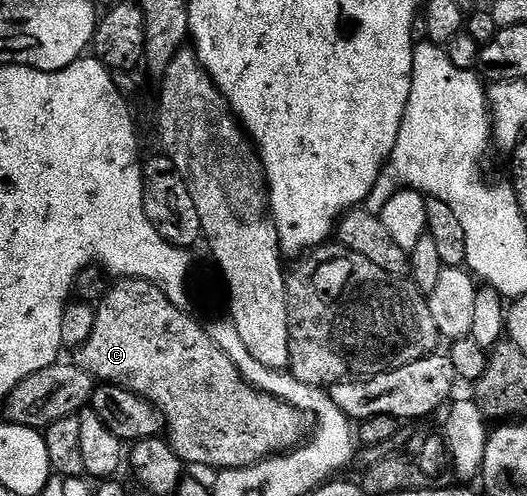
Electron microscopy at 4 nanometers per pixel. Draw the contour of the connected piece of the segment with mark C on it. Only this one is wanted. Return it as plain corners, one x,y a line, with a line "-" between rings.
122,279
117,283
111,284
105,295
103,295
102,300
97,303
94,315
96,317
96,327
92,327
92,335
88,335
88,343
81,345
73,354
73,364
79,365
89,377
94,378
95,382
120,385
124,389
131,389
133,393
138,393
143,399
154,404
155,409
158,410
161,424
164,426
165,440
169,442
175,455
187,466
207,465
208,468
214,469
213,471
239,469
240,467
248,467
249,465
265,461
271,455
289,453
291,449
297,449
306,440
308,436
308,421
304,414
294,408
294,406
290,406
288,402
284,402
271,394
262,393
247,383
228,355
212,340
209,332
205,328
201,329
189,317
191,314
187,310
173,305
166,297
166,293
155,282

